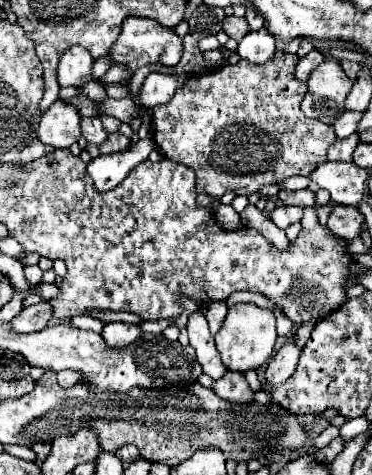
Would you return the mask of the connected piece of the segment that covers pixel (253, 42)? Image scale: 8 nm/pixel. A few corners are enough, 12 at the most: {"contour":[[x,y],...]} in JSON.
{"contour":[[267,28],[249,32],[239,56],[263,64],[275,54]]}

